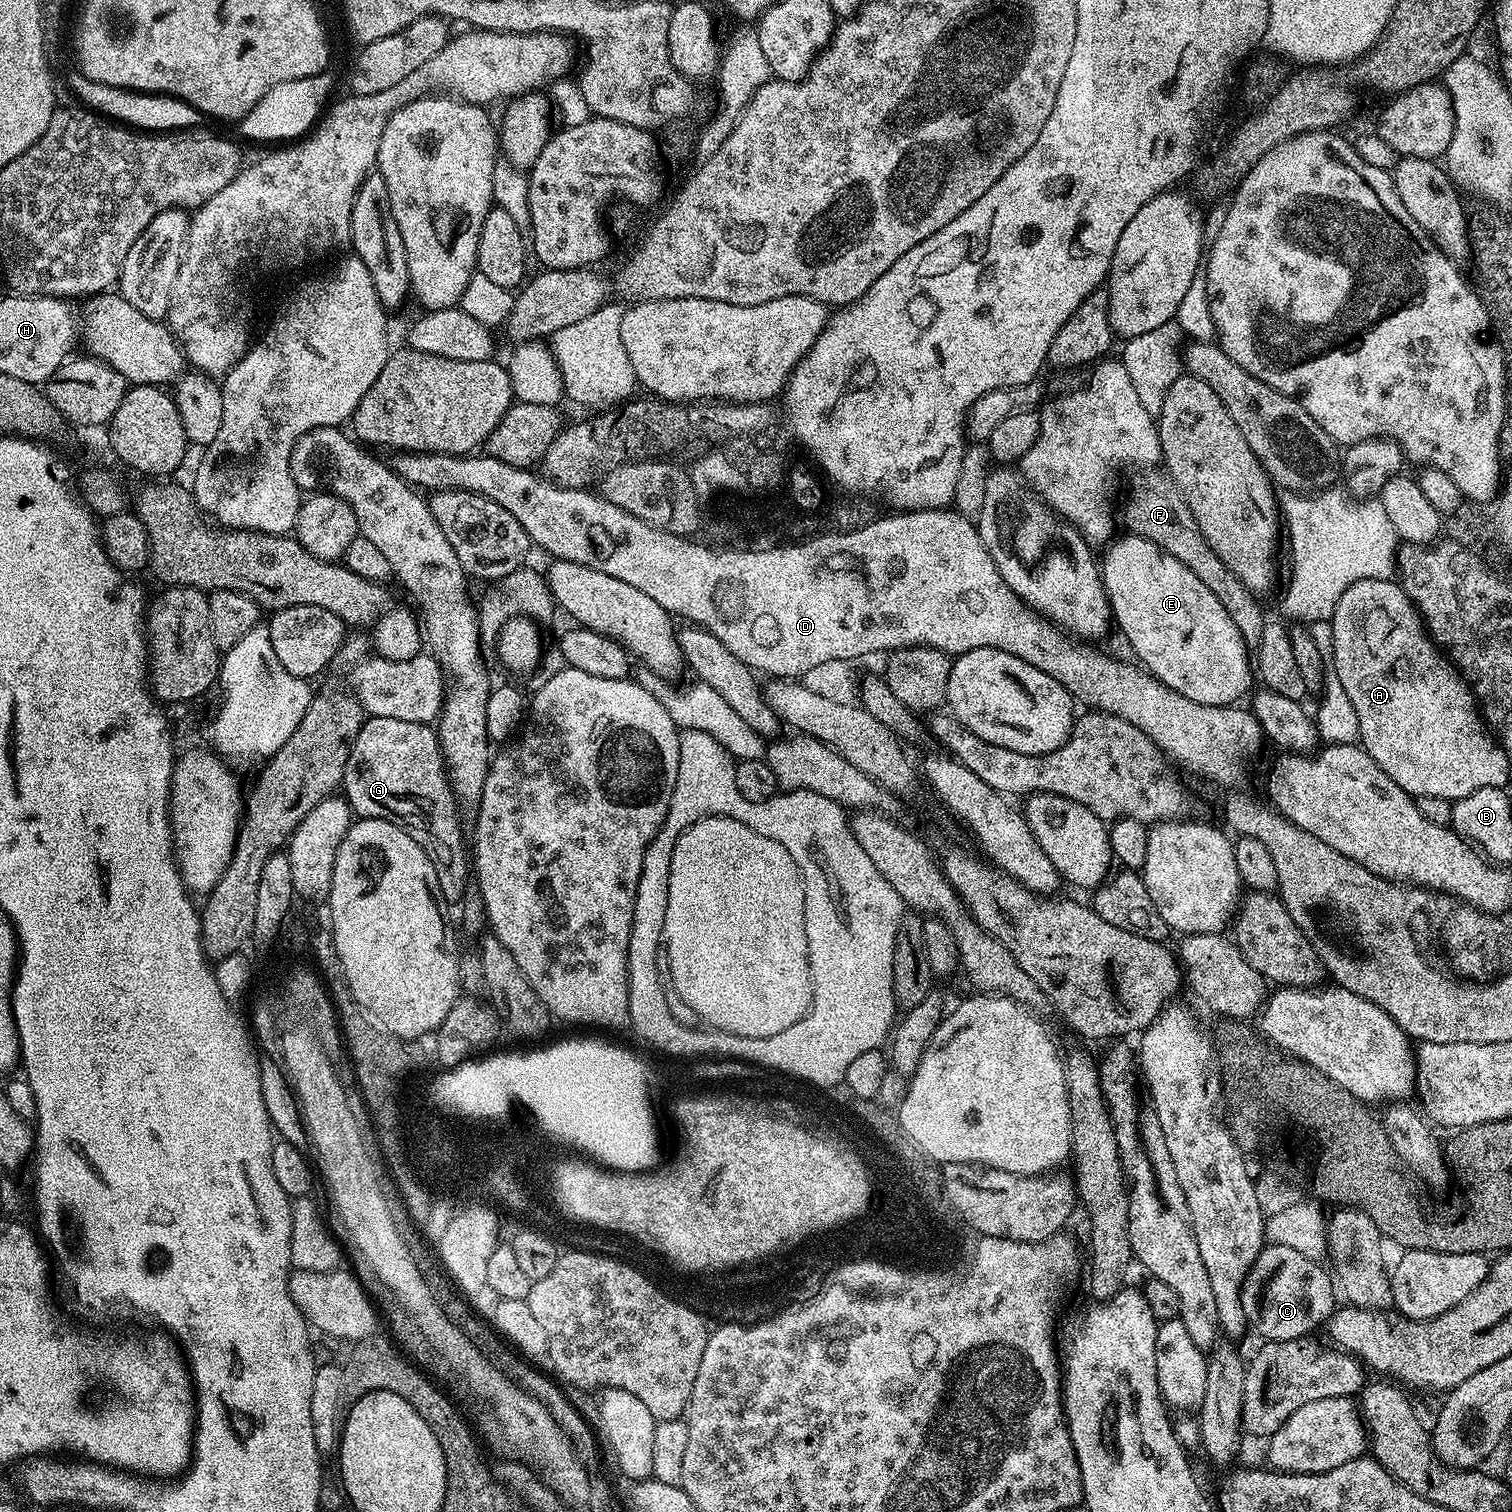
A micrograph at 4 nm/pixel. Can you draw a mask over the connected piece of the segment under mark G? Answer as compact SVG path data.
M368 716L362 730L358 730L358 738L354 738L354 746L346 762L342 795L357 817L389 820L391 824L399 824L413 833L438 874L443 903L451 906L463 901L464 893L470 888L470 856L464 853L464 836L460 833L462 808L448 780L448 770L444 766L444 754L435 727L418 722L402 722L398 718Z

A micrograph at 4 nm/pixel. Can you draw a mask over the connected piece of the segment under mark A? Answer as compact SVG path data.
M1395 579L1390 580L1363 580L1354 582L1338 598L1338 606L1331 618L1333 626L1333 664L1332 668L1338 676L1350 703L1358 718L1358 730L1360 731L1359 743L1374 758L1374 762L1388 777L1393 780L1403 792L1415 798L1417 796L1433 796L1434 798L1446 798L1450 801L1466 798L1466 794L1474 794L1474 790L1483 788L1504 788L1508 780L1508 764L1510 758L1504 753L1504 749L1486 731L1486 725L1478 711L1476 697L1473 696L1471 688L1464 683L1464 677L1459 675L1451 663L1442 655L1441 649L1437 647L1431 636L1428 635L1419 612L1412 604L1412 599L1407 596L1403 588Z

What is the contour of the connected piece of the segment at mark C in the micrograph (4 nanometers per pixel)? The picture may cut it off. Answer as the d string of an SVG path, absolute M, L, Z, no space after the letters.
M1265 1243L1261 1248L1256 1261L1250 1266L1248 1275L1244 1278L1244 1285L1240 1287L1240 1297L1244 1313L1248 1319L1248 1328L1256 1331L1261 1341L1269 1340L1299 1340L1307 1337L1308 1332L1315 1324L1320 1325L1327 1321L1334 1311L1332 1304L1332 1288L1334 1292L1334 1280L1323 1268L1323 1263L1306 1258L1306 1254L1298 1254L1291 1246Z

